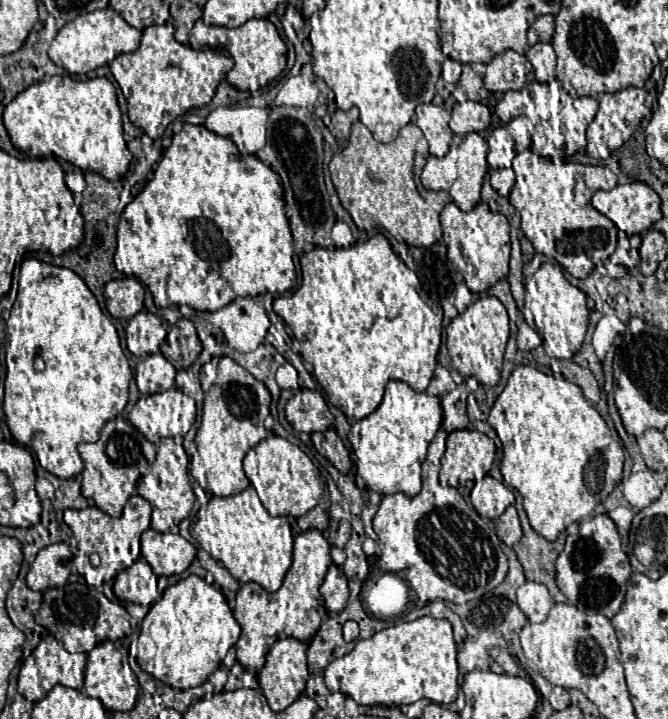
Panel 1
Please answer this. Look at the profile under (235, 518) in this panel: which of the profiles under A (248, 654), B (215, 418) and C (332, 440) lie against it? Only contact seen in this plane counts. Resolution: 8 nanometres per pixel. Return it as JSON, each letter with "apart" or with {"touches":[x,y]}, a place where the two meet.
{"A":{"touches":[283,578]},"B":{"touches":[229,495]},"C":"apart"}

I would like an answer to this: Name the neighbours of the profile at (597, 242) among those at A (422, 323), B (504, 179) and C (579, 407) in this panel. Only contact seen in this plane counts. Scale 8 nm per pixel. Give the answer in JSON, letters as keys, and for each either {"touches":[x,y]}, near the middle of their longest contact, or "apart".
{"A":"apart","B":{"touches":[514,183]},"C":"apart"}

